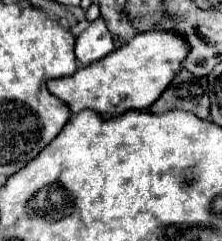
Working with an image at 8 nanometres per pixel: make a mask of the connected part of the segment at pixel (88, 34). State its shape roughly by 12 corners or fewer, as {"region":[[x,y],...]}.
{"region":[[96,19],[76,39],[82,65],[100,61],[114,51],[112,35]]}

